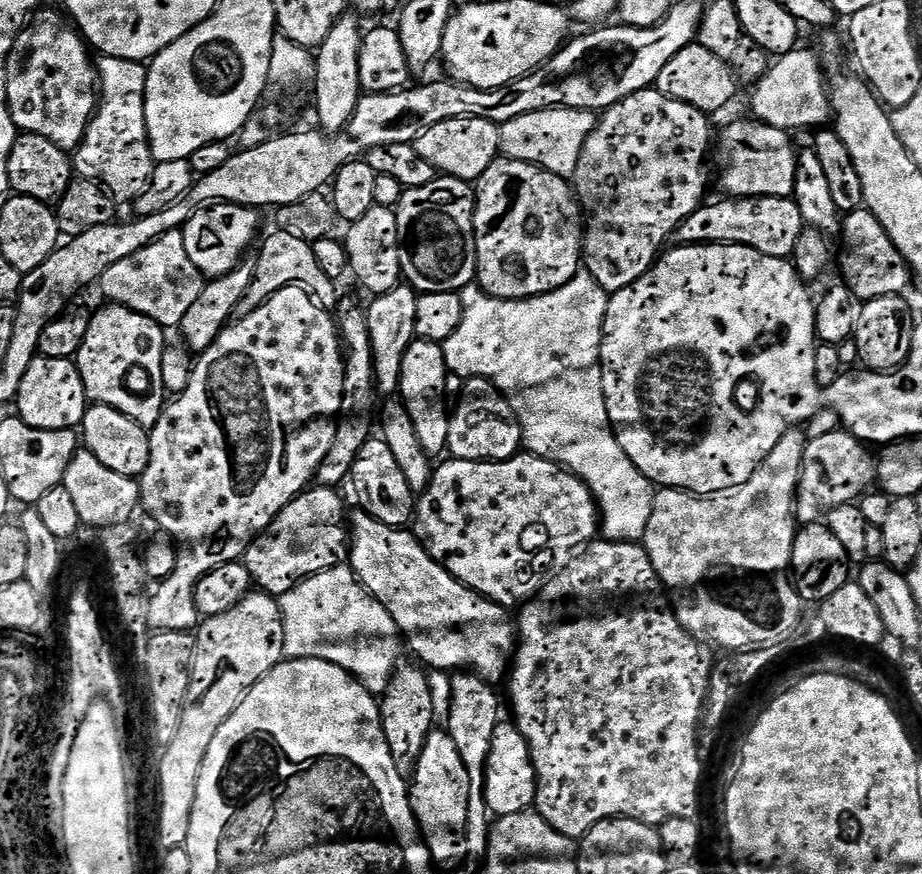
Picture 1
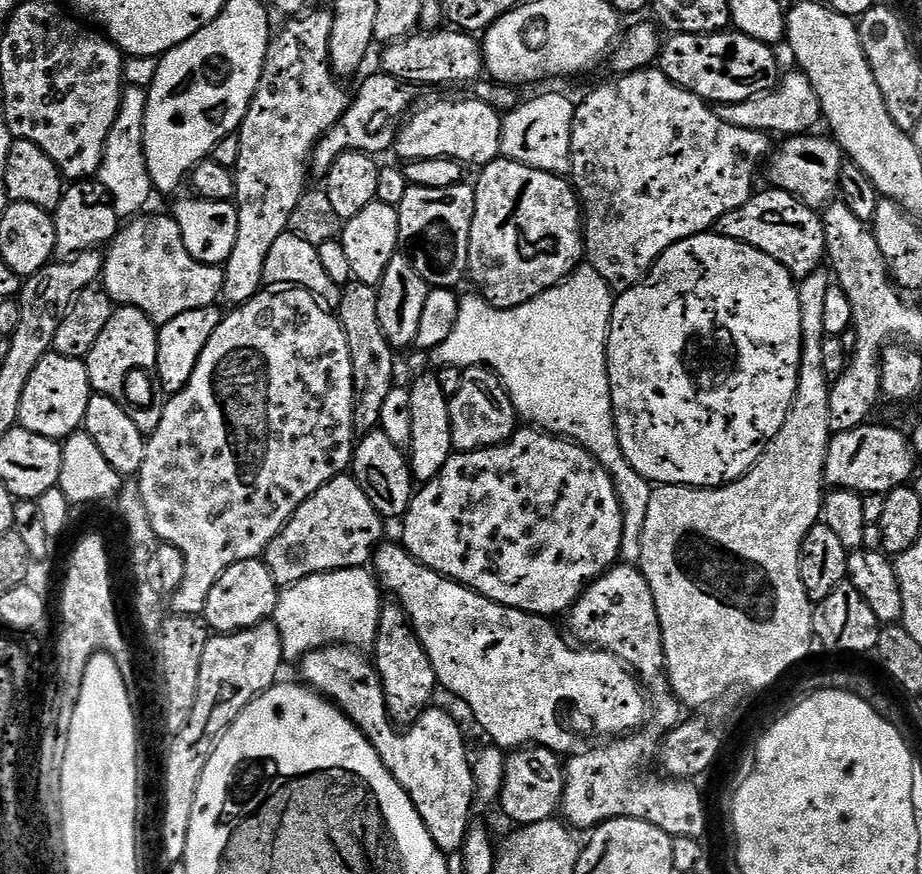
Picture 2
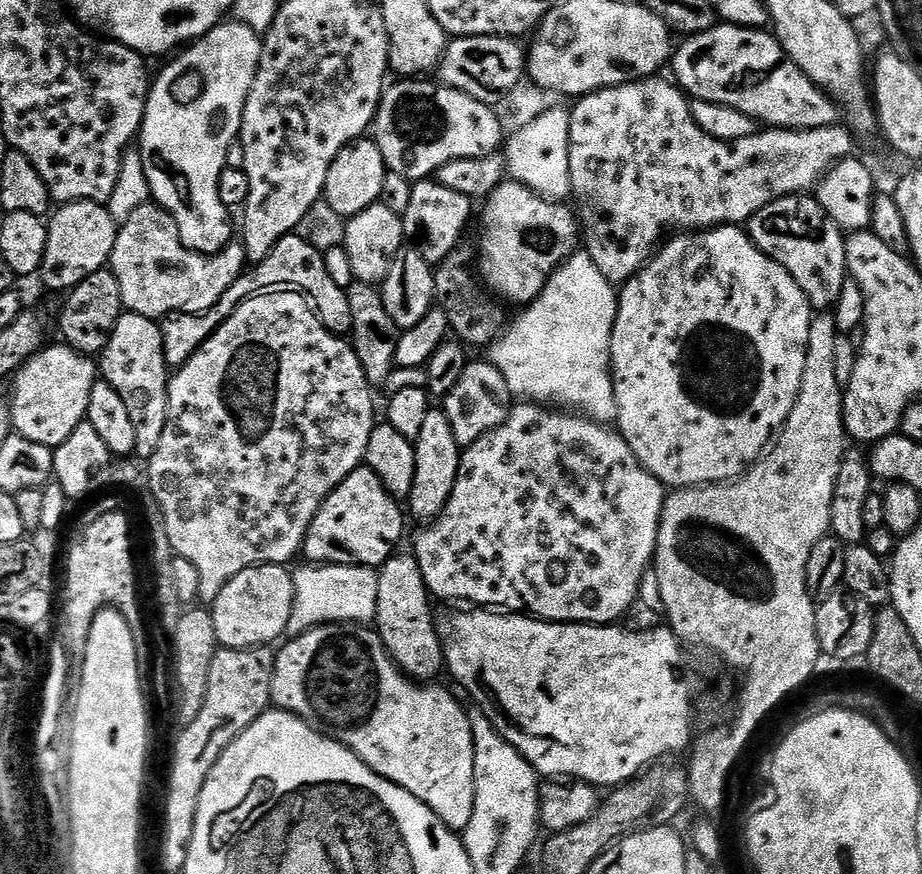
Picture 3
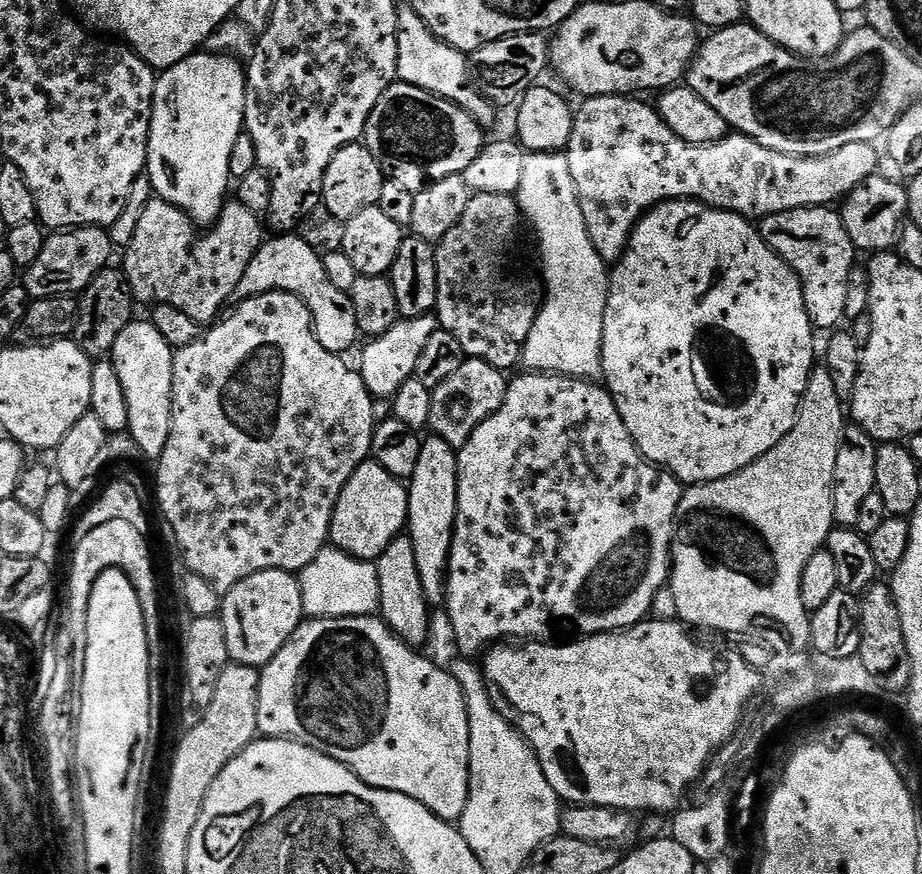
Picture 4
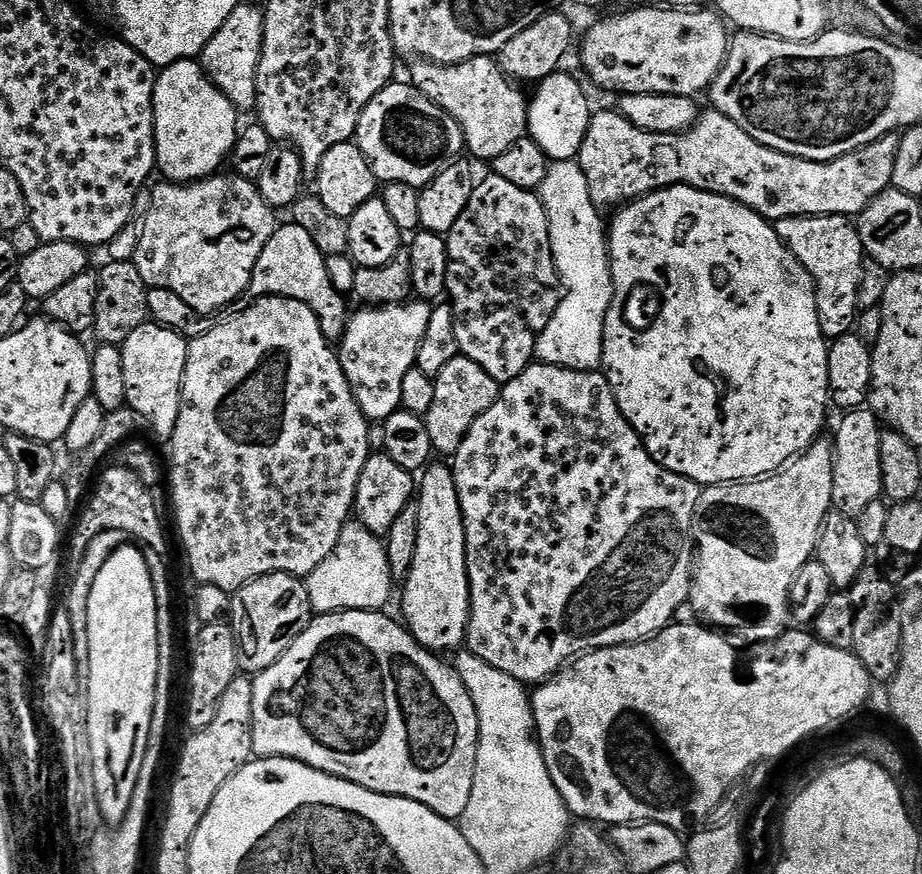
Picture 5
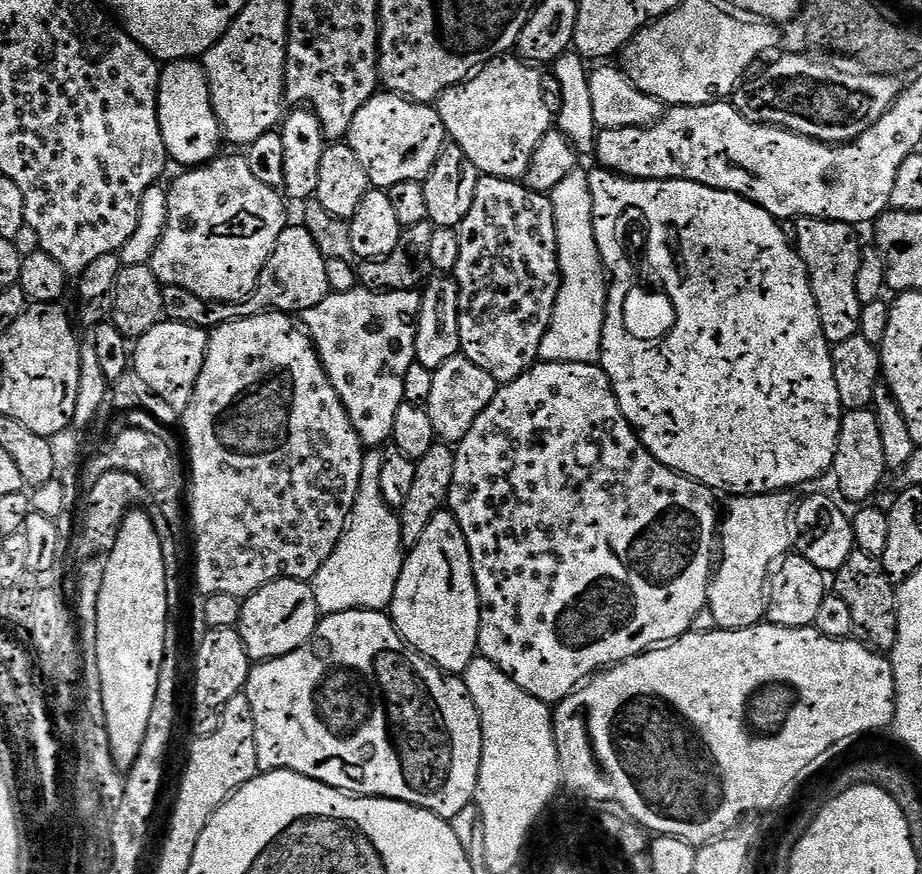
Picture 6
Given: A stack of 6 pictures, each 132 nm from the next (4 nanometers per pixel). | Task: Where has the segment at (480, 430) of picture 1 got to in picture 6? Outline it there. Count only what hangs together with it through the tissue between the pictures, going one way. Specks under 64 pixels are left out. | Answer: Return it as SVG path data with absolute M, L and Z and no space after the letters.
M457 354L454 358L447 360L441 368L433 371L434 386L430 386L430 398L426 405L430 414L430 423L434 425L434 434L437 441L449 446L459 445L466 434L470 434L470 426L490 406L490 402L495 398L498 391L498 382L482 366L474 366L463 356Z

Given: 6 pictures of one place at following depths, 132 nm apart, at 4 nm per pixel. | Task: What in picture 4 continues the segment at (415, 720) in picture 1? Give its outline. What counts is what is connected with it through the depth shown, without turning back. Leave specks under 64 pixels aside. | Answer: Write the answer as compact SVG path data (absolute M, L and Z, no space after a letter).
M406 534L398 535L375 560L380 595L379 615L403 644L421 646L428 640L428 611L430 605L418 578L418 558L414 558L414 542Z

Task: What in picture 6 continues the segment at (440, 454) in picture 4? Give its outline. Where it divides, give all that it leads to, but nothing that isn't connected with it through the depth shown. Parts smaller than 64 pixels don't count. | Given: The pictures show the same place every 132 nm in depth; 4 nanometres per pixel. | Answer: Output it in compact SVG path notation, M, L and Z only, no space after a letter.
M441 510L434 514L422 538L418 538L416 545L405 555L402 574L398 578L398 586L390 605L390 615L408 647L425 656L442 672L463 674L466 666L470 666L472 657L477 655L480 647L480 599L470 550L466 546L462 526L458 526L453 512Z

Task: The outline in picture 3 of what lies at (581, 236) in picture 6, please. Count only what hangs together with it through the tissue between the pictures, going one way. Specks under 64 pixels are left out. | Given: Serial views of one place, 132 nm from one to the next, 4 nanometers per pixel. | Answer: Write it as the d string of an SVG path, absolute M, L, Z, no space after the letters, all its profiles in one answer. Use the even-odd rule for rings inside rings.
M559 106L546 109L540 117L536 117L532 122L515 129L507 137L502 148L507 175L511 179L517 180L519 184L532 188L546 200L567 201L572 195L572 187L570 186L571 121L572 117L569 111L565 107ZM580 250L568 257L549 278L547 286L540 291L537 300L532 301L523 309L524 312L516 321L505 327L502 335L493 340L487 349L487 359L500 371L502 378L506 378L506 386L512 391L513 397L524 402L535 402L545 406L559 406L564 410L571 410L581 416L587 416L589 420L596 420L599 424L611 425L616 419L616 399L614 398L614 382L612 381L612 327L616 321L616 306L618 292L614 285L606 278L602 278L602 270L594 266L594 262L588 257L587 252Z

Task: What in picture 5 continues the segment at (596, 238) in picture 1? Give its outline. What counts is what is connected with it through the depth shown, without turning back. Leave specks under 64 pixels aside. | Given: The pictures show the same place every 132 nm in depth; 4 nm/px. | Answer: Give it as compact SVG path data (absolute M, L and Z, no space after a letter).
M616 110L597 111L589 122L589 129L586 130L578 155L580 169L586 174L586 182L590 186L590 198L596 203L596 207L601 210L612 207L615 209L617 206L631 204L632 201L639 200L640 197L648 195L649 192L656 192L660 188L685 184L703 192L729 196L731 200L745 204L747 208L753 208L769 222L787 216L851 217L860 215L874 197L891 187L896 157L895 135L886 135L858 151L849 152L826 163L818 163L816 160L803 160L762 146L730 118L715 110L707 111L701 111L697 115L696 123L687 132L670 134L643 132Z

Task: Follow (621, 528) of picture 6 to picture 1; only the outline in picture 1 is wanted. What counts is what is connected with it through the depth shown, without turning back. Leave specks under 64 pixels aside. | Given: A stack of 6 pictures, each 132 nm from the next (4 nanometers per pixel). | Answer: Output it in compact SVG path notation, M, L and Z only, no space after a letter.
M517 454L511 456L509 460L495 462L448 458L440 463L435 465L432 479L428 482L428 488L426 491L419 493L416 501L414 513L414 525L416 524L416 528L414 527L414 535L420 541L420 545L430 554L430 558L434 558L434 562L441 564L455 580L462 582L465 587L471 588L478 596L484 596L487 600L495 602L495 604L502 604L509 610L515 609L517 606L535 598L547 584L551 584L565 568L569 567L574 560L572 552L578 551L577 553L579 553L581 549L591 545L597 539L595 536L598 536L601 522L600 510L596 507L596 499L592 496L592 491L584 485L584 481L579 476L575 476L573 472L569 472L567 468L563 468L561 464L555 464L552 460L531 454Z

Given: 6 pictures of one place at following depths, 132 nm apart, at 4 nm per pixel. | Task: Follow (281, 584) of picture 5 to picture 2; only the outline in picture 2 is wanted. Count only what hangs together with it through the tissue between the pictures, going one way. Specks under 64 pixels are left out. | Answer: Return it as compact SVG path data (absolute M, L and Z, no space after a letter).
M263 559L238 562L229 566L222 574L222 578L214 582L214 590L210 590L210 598L206 598L202 619L216 634L242 632L275 617L280 593L281 589L274 582Z

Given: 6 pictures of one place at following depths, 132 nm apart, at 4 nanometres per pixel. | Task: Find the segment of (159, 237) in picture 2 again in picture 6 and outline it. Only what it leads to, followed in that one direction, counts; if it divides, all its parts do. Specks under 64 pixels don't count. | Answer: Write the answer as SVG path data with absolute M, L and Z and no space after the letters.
M217 155L207 164L181 171L181 176L172 185L167 185L168 223L150 263L161 285L190 290L190 294L198 298L232 306L247 300L256 289L258 278L286 227L285 201L277 189L254 178L243 155L224 155Z

